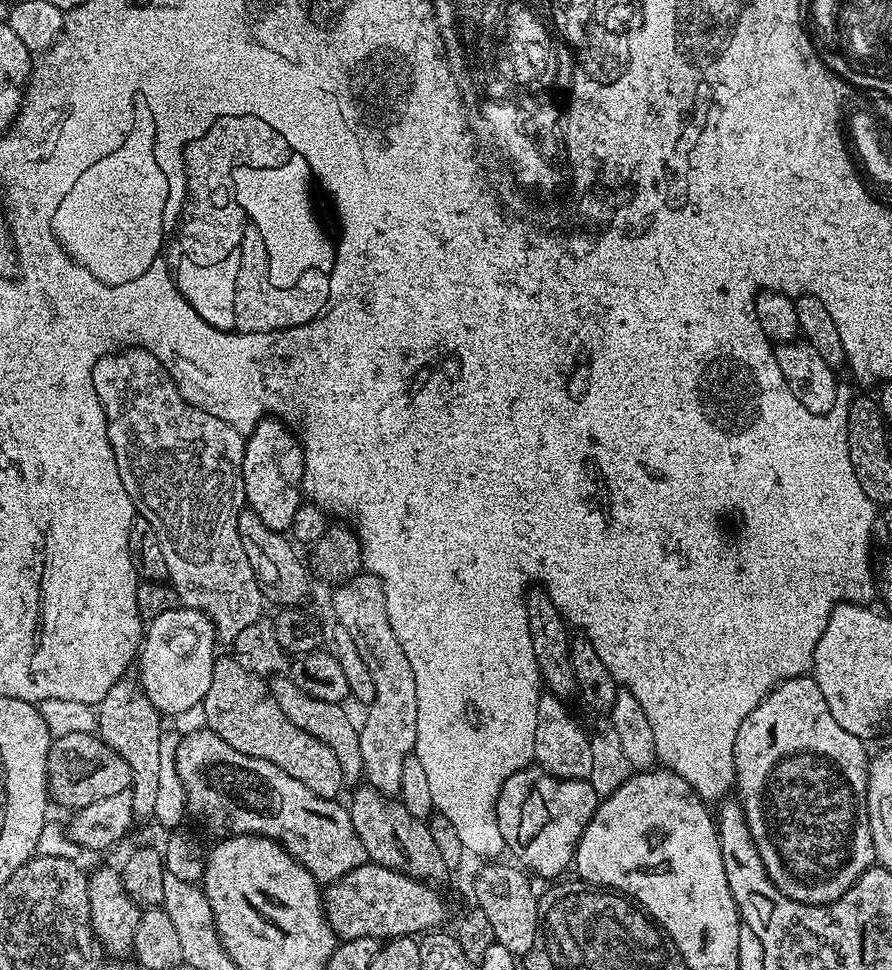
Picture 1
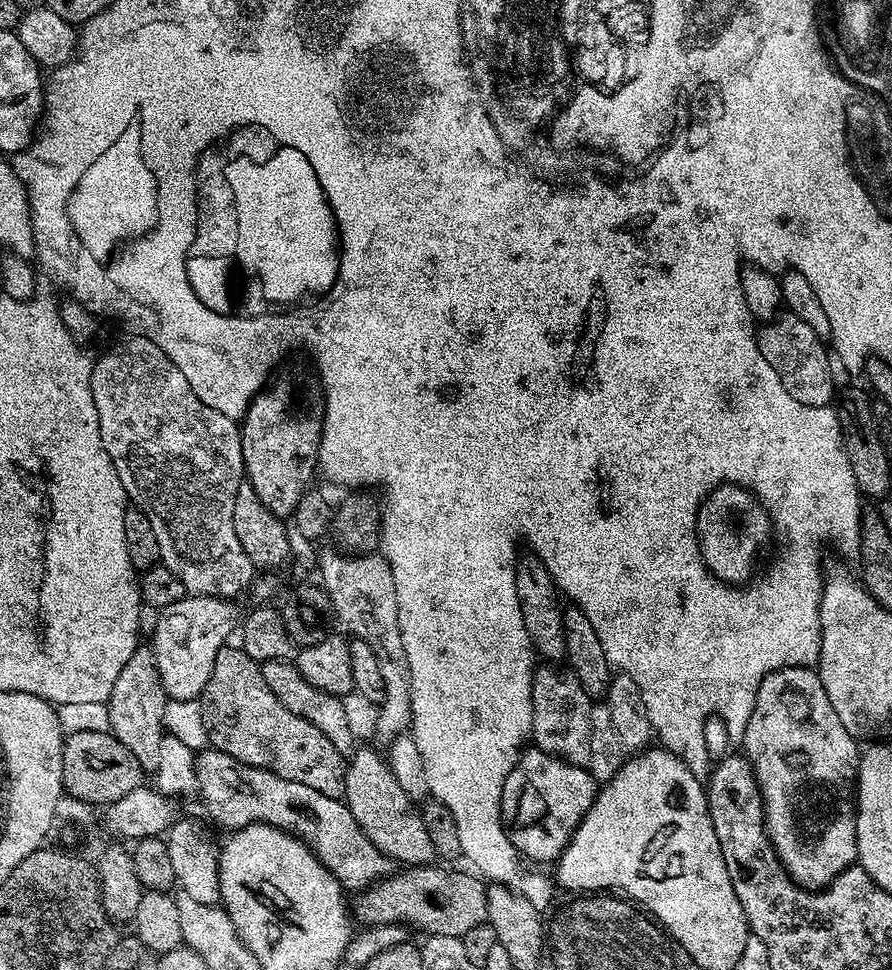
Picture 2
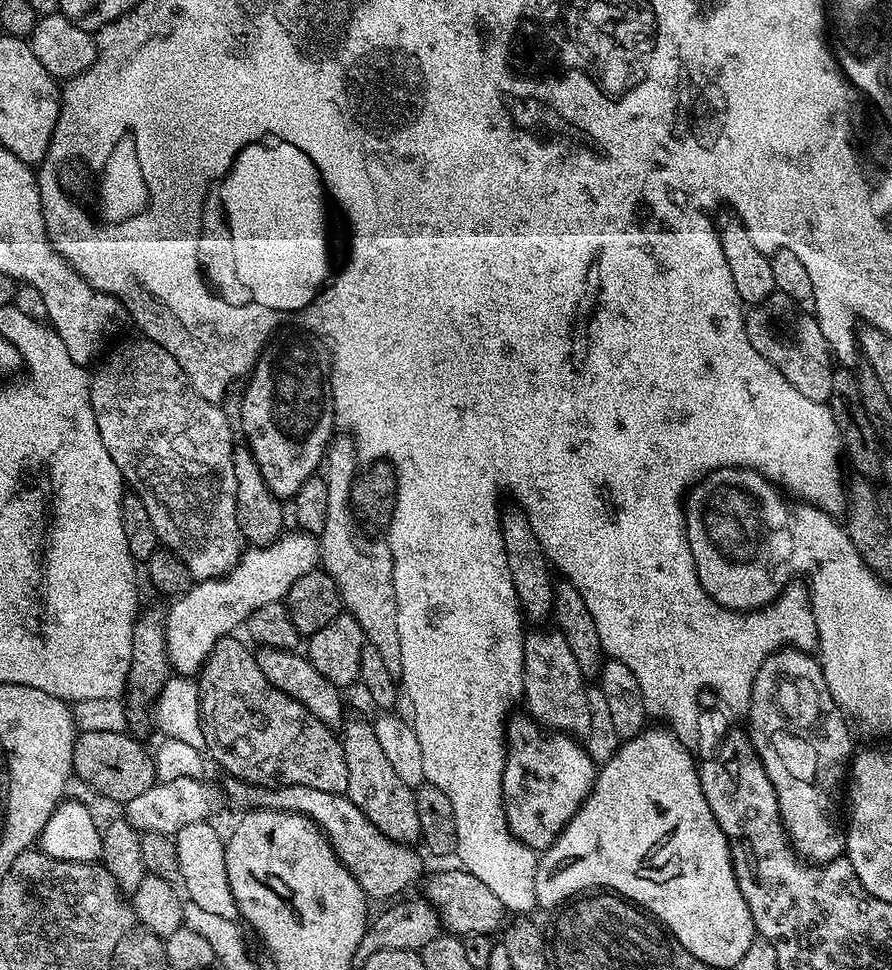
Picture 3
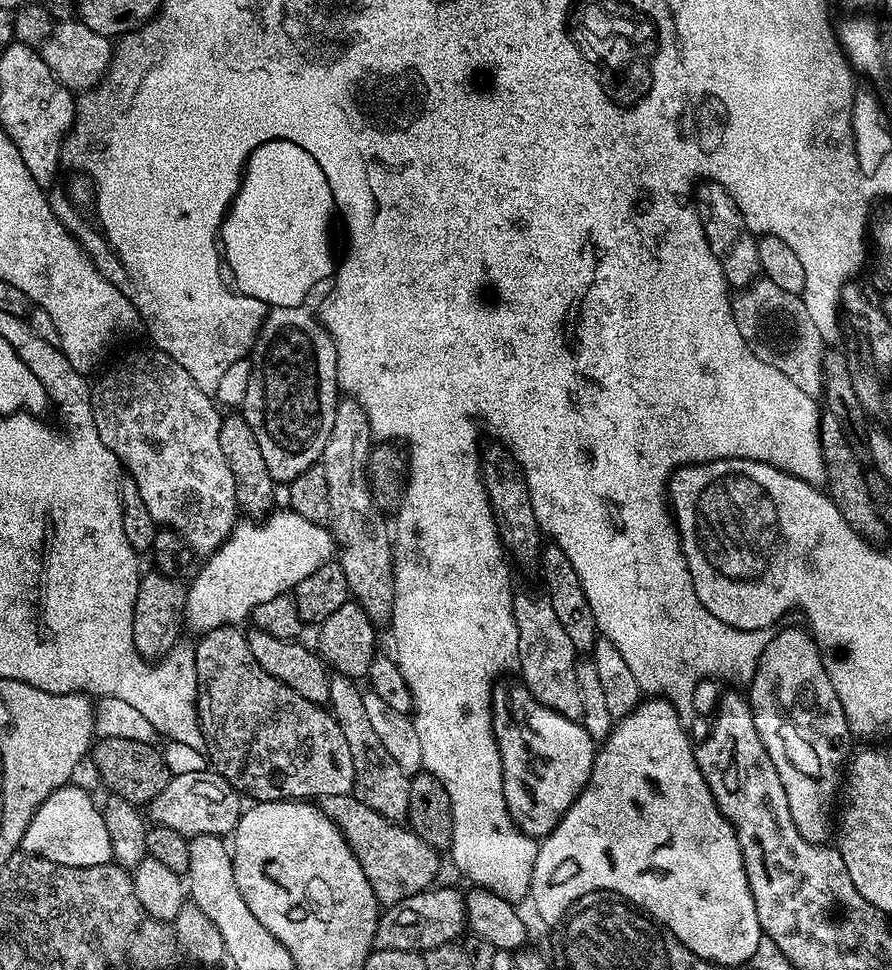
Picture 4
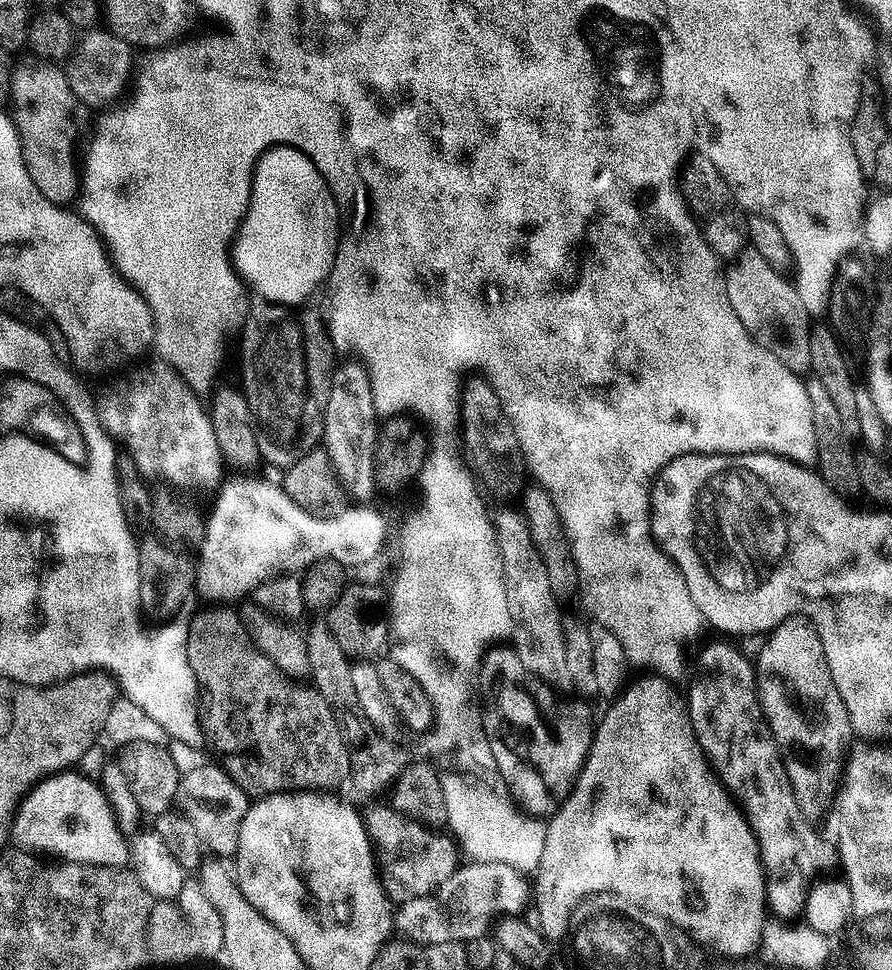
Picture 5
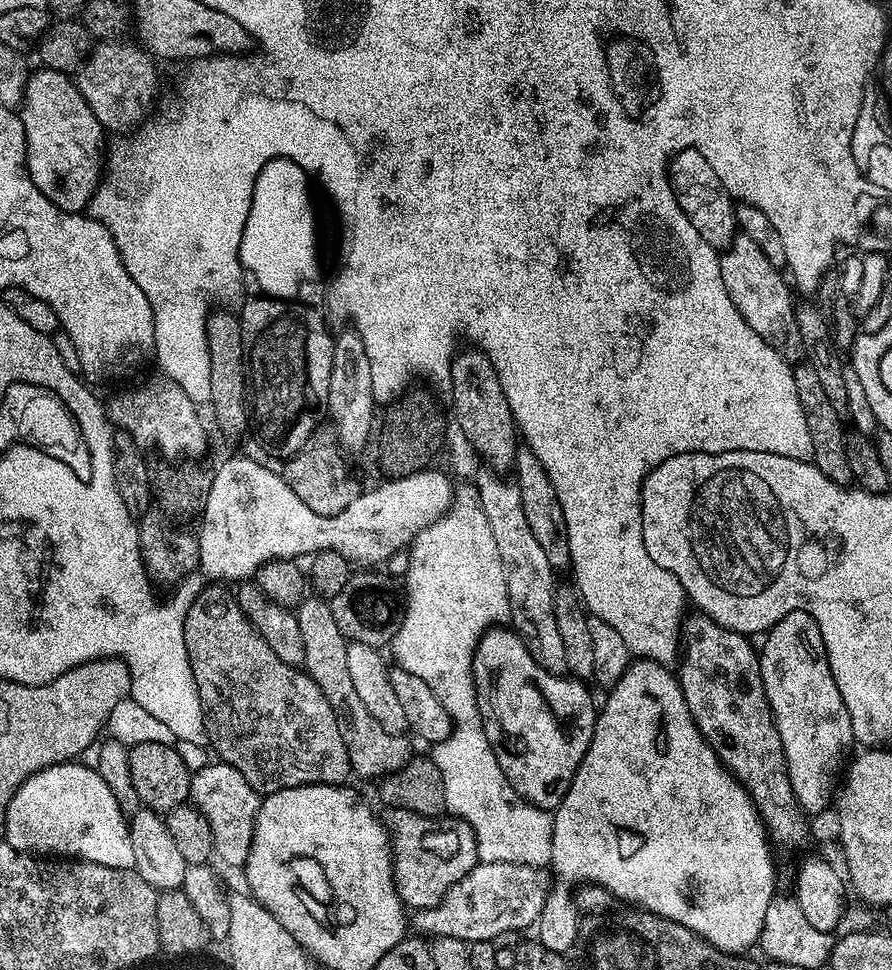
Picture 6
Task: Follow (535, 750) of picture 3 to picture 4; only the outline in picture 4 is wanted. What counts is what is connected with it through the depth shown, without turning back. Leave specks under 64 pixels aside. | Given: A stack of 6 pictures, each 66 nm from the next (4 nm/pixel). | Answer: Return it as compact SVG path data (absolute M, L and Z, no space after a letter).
M522 682L504 683L497 683L492 690L492 739L500 751L506 806L510 818L526 835L543 838L556 829L566 810L570 810L578 794L582 794L596 761L598 744L590 738L581 721L566 718L550 710L550 706L542 706Z

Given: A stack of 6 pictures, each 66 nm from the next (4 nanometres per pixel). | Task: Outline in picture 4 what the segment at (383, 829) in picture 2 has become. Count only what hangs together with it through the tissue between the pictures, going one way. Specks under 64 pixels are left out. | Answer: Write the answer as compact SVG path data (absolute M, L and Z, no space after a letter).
M339 674L333 675L328 681L328 703L327 707L332 713L332 717L342 726L342 735L346 737L346 743L350 745L350 754L354 758L354 786L352 792L370 810L376 810L382 814L382 818L403 821L408 815L410 806L410 786L409 776L400 769L398 762L390 758L390 753L386 746L382 746L382 738L374 734L370 726L370 718L366 715L366 706L362 706L364 692L359 688L357 681L348 676Z

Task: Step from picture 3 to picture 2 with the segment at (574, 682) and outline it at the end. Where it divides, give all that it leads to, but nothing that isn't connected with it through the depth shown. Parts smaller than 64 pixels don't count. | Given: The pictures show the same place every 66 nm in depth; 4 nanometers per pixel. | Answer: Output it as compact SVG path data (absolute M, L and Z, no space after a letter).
M561 668L535 669L532 678L530 740L546 754L559 756L570 764L587 766L590 762L590 698L573 672Z

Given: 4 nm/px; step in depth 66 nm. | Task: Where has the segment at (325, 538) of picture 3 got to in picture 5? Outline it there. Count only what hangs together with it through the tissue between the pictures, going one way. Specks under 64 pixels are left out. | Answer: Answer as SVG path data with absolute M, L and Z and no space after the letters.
M356 362L344 364L335 369L332 374L330 398L326 402L324 411L324 438L322 451L330 458L330 466L336 476L337 483L345 493L353 496L353 501L368 502L372 495L377 495L375 480L375 446L378 433L378 413L374 406L374 398L370 390L370 380L364 368Z

